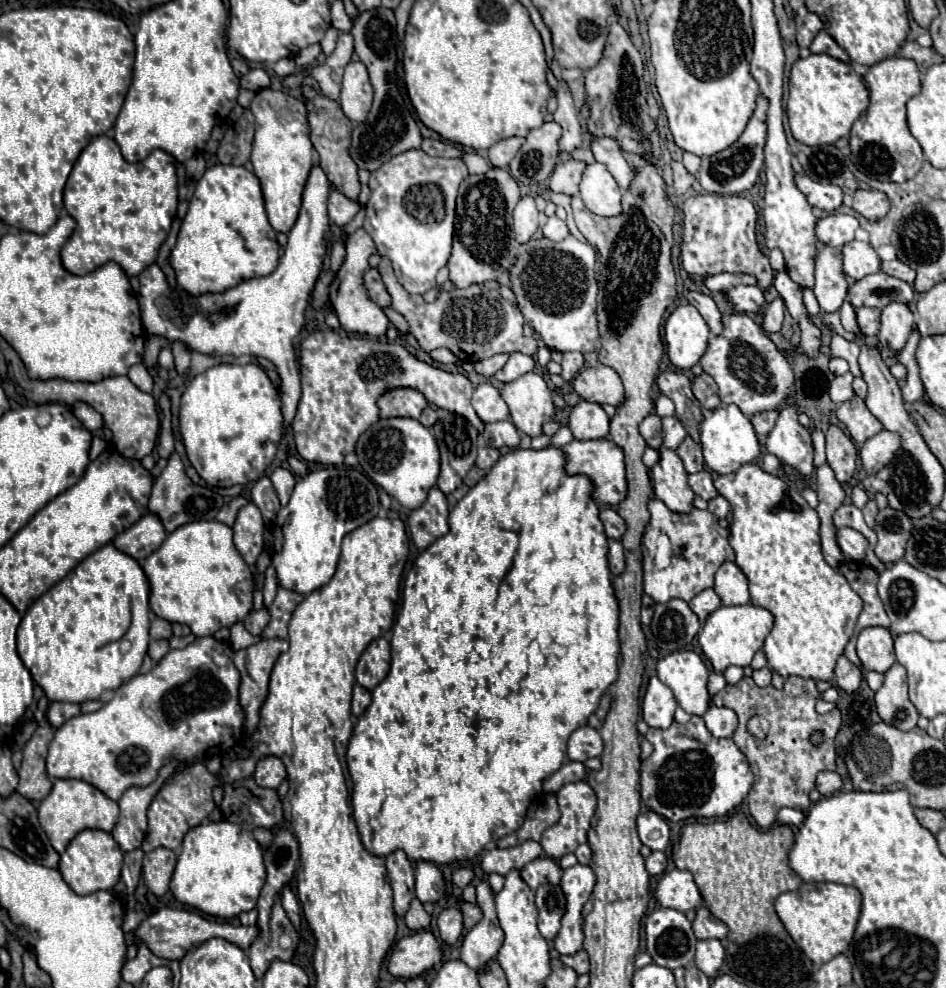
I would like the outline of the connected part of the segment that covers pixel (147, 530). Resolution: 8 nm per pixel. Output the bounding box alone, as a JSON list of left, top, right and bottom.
[112,513,166,563]

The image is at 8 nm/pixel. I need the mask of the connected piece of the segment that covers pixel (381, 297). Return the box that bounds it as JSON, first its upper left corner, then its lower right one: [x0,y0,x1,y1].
[364,267,392,309]

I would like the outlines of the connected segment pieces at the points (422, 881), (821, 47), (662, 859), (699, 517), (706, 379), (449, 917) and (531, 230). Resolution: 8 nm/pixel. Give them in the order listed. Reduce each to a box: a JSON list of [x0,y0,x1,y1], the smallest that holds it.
[[416,861,446,903],[810,31,850,63],[646,851,666,875],[644,499,734,603],[692,373,720,409],[438,909,462,943],[512,197,538,243]]

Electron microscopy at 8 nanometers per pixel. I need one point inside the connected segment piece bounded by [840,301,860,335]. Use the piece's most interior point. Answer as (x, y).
(847, 311)

